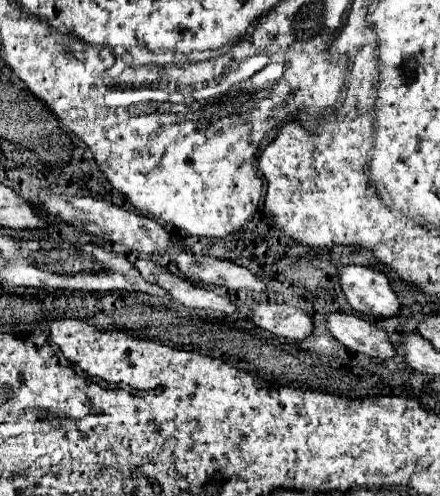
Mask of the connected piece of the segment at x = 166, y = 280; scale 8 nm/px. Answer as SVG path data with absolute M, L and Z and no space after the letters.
M157 266L155 284L159 284L179 304L185 304L191 308L217 308L225 314L235 312L235 304L227 296L217 296L215 292L205 290L201 286L195 286L189 280L167 272L161 266Z

